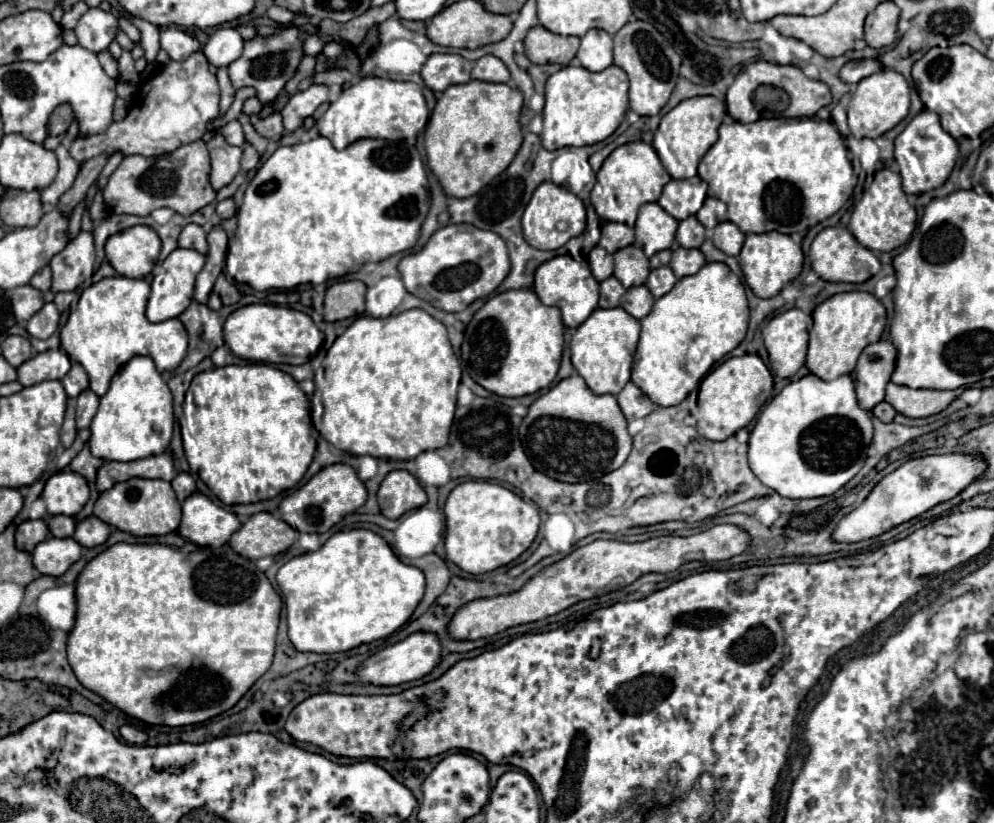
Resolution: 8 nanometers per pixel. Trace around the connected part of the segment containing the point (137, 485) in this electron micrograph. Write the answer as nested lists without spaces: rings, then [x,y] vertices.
[[[132,478],[100,494],[94,504],[94,516],[132,536],[166,536],[180,526],[180,502],[166,480]]]

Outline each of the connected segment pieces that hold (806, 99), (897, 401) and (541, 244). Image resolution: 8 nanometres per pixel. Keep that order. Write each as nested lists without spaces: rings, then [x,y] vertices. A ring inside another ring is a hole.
[[[756,60],[756,62],[750,62],[742,68],[742,72],[736,76],[734,84],[728,88],[728,94],[726,94],[726,106],[728,106],[728,114],[738,120],[738,122],[756,122],[760,118],[760,114],[754,110],[754,104],[752,104],[752,94],[758,86],[762,84],[770,84],[770,86],[778,86],[782,88],[788,96],[790,96],[790,104],[788,108],[784,110],[784,118],[804,118],[804,116],[814,116],[820,108],[828,106],[832,102],[832,96],[830,96],[830,88],[820,82],[820,80],[810,80],[802,74],[802,70],[798,66],[780,66],[780,64],[772,64],[772,62],[766,62],[766,60]]]
[[[890,382],[886,386],[886,402],[894,406],[898,414],[908,418],[926,418],[942,412],[948,404],[958,398],[964,388],[956,390],[914,390],[908,386],[898,386]]]
[[[542,182],[532,200],[528,202],[522,216],[522,232],[524,240],[538,250],[556,250],[562,248],[570,238],[582,234],[586,228],[586,210],[582,200],[554,182]]]

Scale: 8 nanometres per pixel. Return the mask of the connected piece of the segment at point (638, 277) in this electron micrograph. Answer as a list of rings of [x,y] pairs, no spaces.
[[[630,244],[614,254],[614,276],[622,282],[624,288],[640,286],[646,282],[650,274],[650,264],[646,254],[640,250],[640,246]]]

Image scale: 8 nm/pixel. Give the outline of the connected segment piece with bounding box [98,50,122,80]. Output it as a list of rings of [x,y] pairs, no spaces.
[[[102,50],[102,52],[98,54],[98,60],[100,60],[100,64],[102,64],[102,68],[106,70],[108,76],[112,76],[112,78],[116,78],[116,80],[122,80],[122,74],[120,74],[120,68],[118,68],[118,60],[112,58],[108,50]]]

